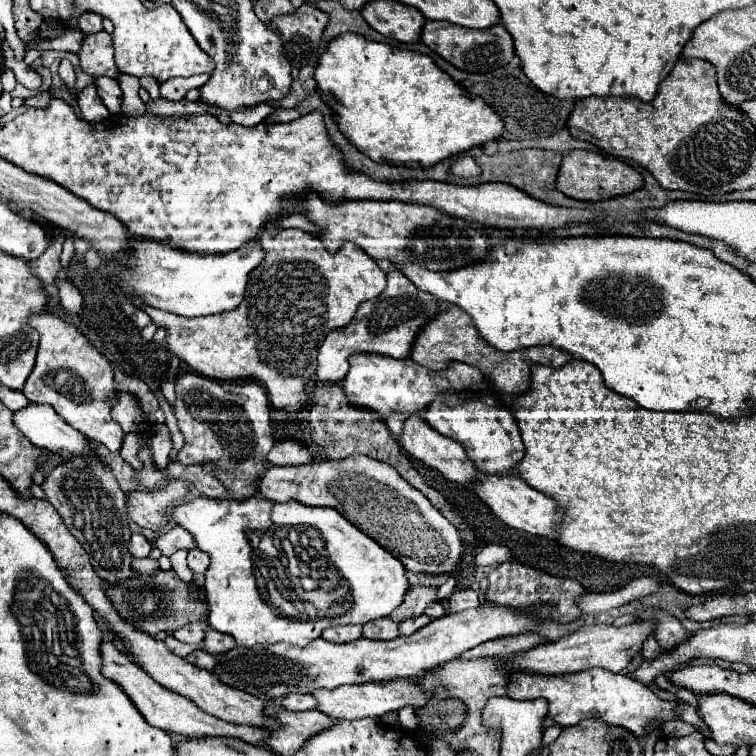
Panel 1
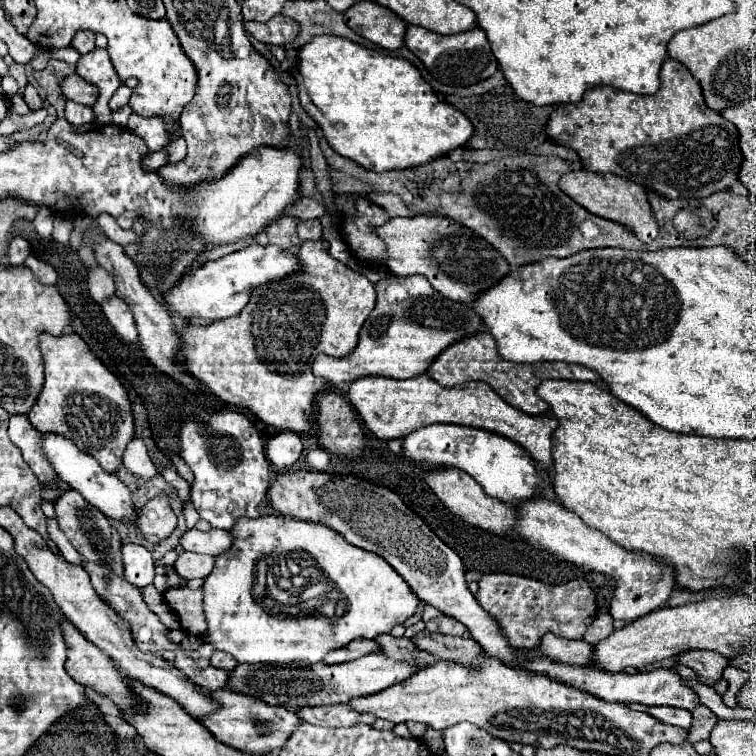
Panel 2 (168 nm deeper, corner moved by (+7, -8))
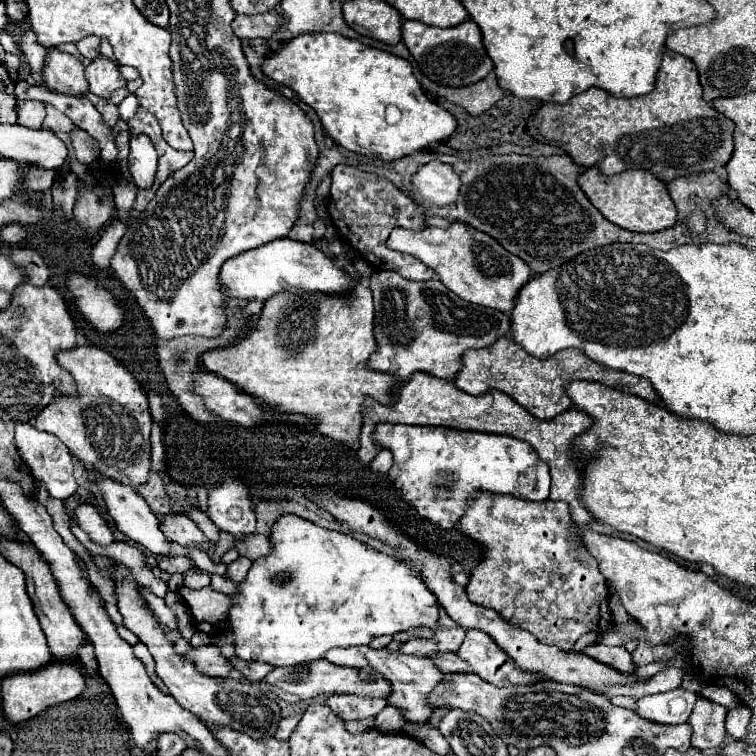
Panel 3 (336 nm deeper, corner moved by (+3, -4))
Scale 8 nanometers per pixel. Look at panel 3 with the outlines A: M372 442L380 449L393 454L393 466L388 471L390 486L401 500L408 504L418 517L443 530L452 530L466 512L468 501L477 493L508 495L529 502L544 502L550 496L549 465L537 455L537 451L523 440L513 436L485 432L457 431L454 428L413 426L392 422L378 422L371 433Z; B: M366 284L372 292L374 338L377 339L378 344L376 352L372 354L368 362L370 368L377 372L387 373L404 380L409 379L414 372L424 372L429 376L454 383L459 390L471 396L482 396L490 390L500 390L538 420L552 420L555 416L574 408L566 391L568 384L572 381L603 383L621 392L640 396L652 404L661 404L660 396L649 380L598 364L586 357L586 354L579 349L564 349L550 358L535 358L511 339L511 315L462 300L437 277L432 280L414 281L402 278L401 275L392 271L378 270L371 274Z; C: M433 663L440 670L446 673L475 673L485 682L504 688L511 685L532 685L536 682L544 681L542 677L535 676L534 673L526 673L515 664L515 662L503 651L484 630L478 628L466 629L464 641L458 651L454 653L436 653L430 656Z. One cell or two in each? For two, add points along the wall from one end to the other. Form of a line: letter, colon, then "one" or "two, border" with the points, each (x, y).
A: one
B: two, border (509, 337), (498, 337), (488, 347), (468, 349), (462, 355), (462, 365), (454, 382)
C: two, border (456, 653), (468, 664), (473, 672)

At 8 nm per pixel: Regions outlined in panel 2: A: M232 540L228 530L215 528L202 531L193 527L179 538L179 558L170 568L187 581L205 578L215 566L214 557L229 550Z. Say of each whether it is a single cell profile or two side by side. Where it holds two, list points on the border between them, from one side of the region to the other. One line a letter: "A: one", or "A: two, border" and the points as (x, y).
A: two, border (181, 551), (197, 551), (213, 557)

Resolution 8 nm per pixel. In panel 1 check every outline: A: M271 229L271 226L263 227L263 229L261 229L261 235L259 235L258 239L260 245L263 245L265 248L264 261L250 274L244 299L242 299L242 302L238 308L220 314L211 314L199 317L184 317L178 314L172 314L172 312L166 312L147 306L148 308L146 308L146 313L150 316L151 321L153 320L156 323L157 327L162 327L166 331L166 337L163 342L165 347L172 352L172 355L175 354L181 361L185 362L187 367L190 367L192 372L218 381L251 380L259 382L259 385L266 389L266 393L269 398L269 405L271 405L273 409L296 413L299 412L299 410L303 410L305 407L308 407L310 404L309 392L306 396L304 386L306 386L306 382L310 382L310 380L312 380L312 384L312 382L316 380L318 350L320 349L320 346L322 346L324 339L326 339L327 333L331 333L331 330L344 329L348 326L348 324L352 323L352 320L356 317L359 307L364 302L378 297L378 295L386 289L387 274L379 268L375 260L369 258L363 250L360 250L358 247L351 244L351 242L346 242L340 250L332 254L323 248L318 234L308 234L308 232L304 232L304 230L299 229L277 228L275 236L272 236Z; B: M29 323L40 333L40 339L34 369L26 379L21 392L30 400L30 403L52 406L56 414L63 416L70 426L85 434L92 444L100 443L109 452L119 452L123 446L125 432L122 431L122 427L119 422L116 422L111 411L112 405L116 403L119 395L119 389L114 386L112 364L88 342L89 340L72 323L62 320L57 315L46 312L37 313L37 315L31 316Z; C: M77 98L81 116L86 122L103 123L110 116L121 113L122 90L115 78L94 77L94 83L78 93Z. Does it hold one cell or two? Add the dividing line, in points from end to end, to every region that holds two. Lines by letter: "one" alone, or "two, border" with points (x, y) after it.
A: one
B: one
C: two, border (94, 82), (100, 101), (111, 115)

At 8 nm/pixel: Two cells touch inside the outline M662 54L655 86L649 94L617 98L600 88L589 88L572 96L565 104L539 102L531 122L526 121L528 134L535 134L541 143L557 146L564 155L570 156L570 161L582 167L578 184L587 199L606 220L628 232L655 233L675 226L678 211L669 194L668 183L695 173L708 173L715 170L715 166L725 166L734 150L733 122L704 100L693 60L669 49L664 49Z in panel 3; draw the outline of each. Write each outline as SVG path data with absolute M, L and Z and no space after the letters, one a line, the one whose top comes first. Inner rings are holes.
M669 49L662 52L662 61L656 74L655 86L649 94L629 98L617 98L600 88L589 88L572 96L565 104L539 102L533 111L531 122L526 121L528 134L535 134L541 143L557 146L570 156L582 169L597 167L611 176L628 170L647 170L662 182L669 183L695 173L708 173L715 166L725 166L734 150L734 125L731 119L715 110L712 103L704 100L698 70L693 60Z
M597 167L584 169L579 175L578 184L606 220L628 232L660 232L675 226L678 221L678 211L669 194L668 183L647 170L628 170L607 176Z

